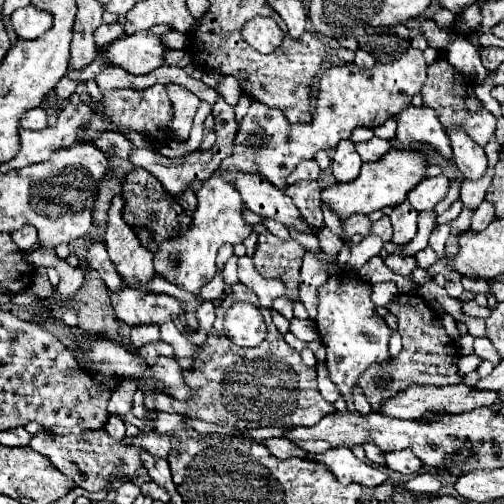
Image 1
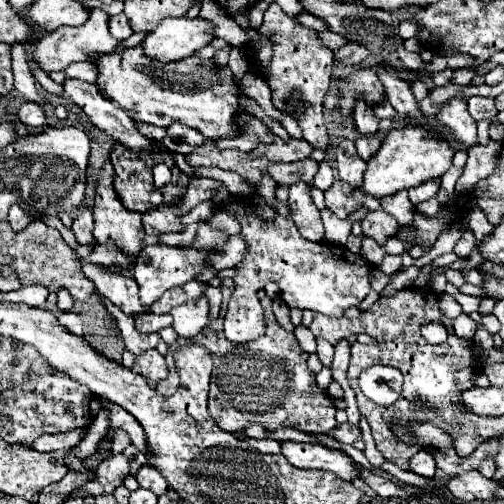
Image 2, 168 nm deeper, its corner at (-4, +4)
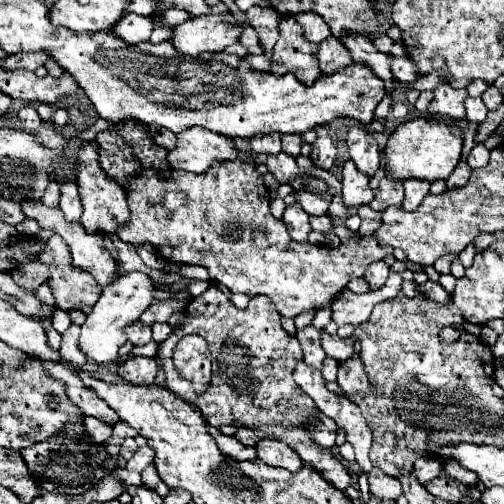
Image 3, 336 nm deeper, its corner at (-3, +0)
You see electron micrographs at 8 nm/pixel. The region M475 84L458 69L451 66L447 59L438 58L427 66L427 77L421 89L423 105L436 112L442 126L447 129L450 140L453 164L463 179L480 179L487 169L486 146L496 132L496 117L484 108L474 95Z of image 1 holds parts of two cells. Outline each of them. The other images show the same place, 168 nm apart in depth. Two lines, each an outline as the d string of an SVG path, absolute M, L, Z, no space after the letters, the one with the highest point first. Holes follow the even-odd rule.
M438 58L427 66L427 77L421 89L423 105L436 112L438 119L445 129L461 127L475 144L486 146L496 132L496 117L484 108L482 102L474 95L475 84L458 69L451 66L447 59Z
M461 127L447 129L446 134L452 150L451 161L456 165L463 179L482 178L488 163L483 146L475 144L471 136Z

